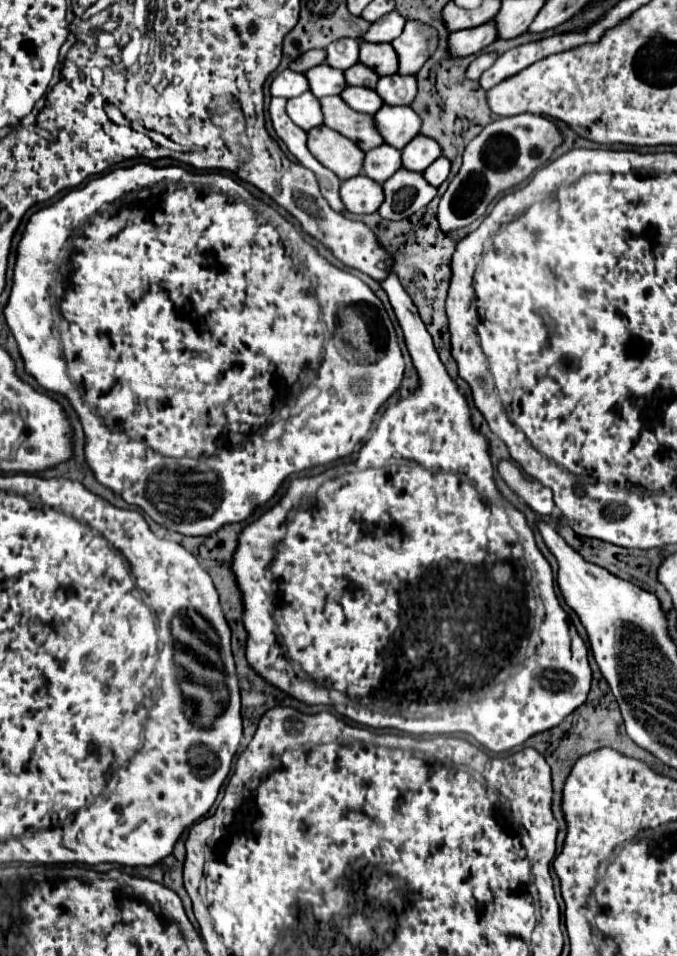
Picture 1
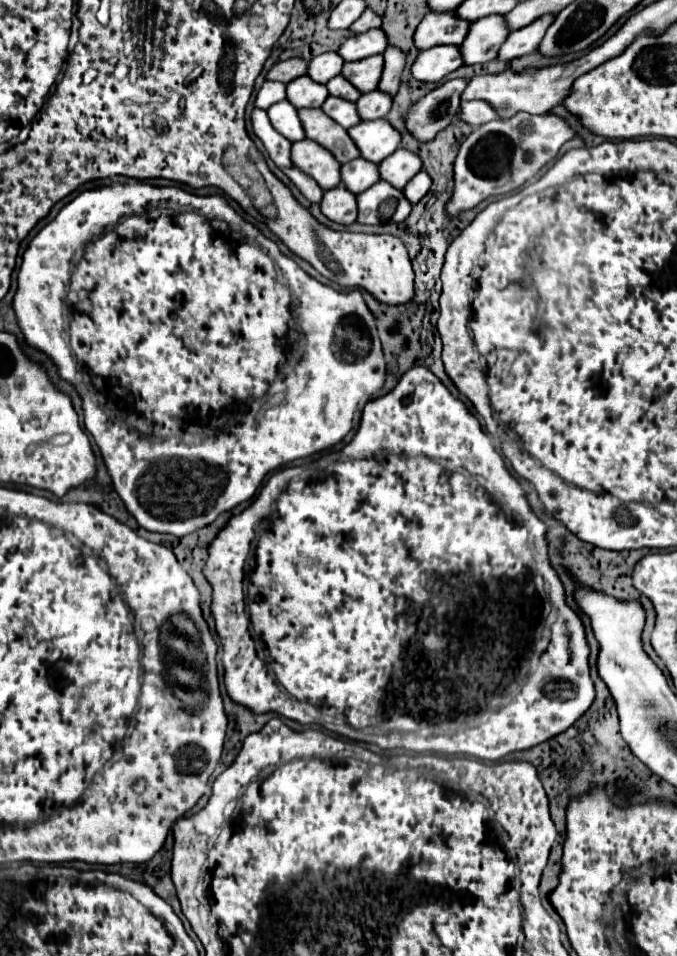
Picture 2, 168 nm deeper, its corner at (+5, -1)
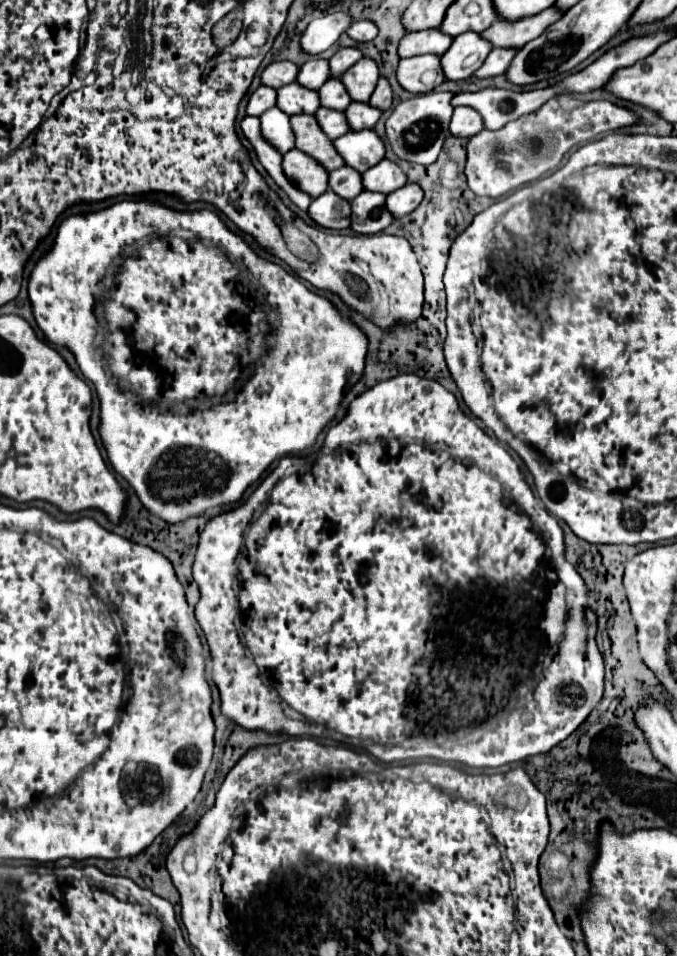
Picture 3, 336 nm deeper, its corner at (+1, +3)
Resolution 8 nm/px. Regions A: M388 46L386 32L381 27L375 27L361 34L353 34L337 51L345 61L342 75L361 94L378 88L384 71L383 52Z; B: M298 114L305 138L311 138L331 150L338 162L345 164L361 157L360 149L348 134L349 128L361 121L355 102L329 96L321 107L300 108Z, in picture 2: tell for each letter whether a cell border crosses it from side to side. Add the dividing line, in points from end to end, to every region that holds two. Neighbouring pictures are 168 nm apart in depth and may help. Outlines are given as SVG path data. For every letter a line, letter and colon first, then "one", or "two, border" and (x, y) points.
A: two, border (382, 54), (374, 54), (345, 62)
B: two, border (321, 106), (326, 113), (347, 130)

